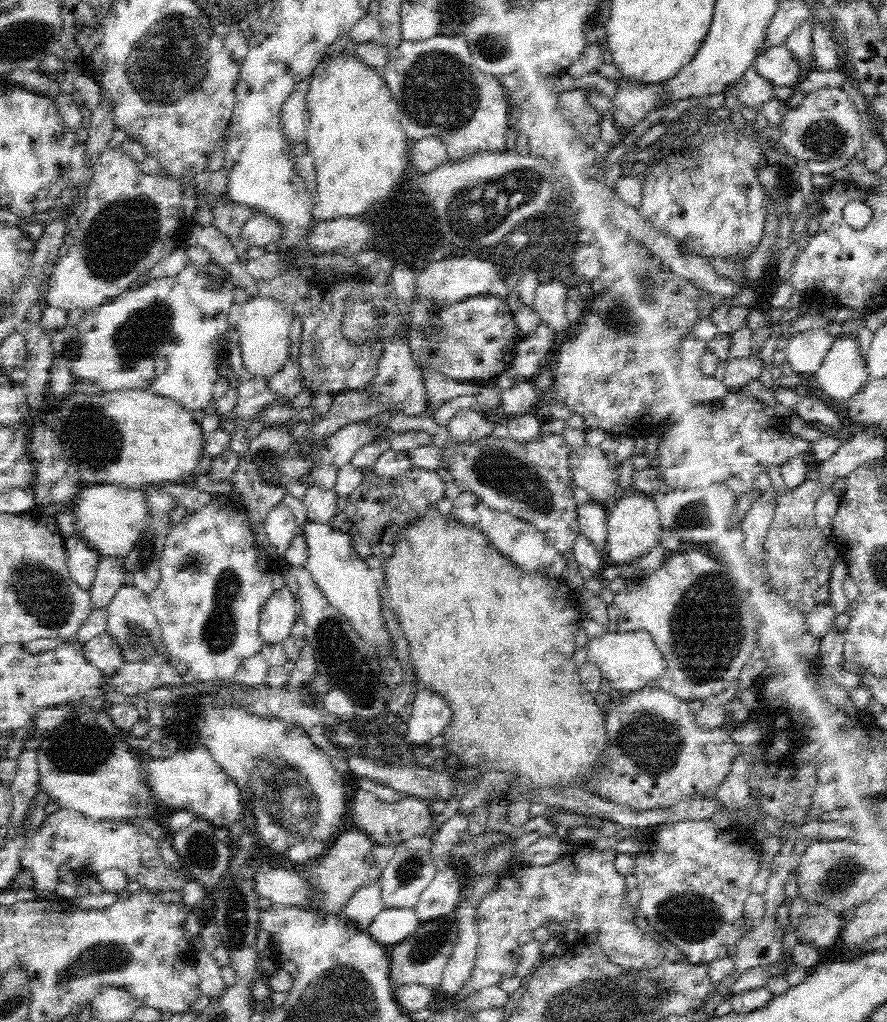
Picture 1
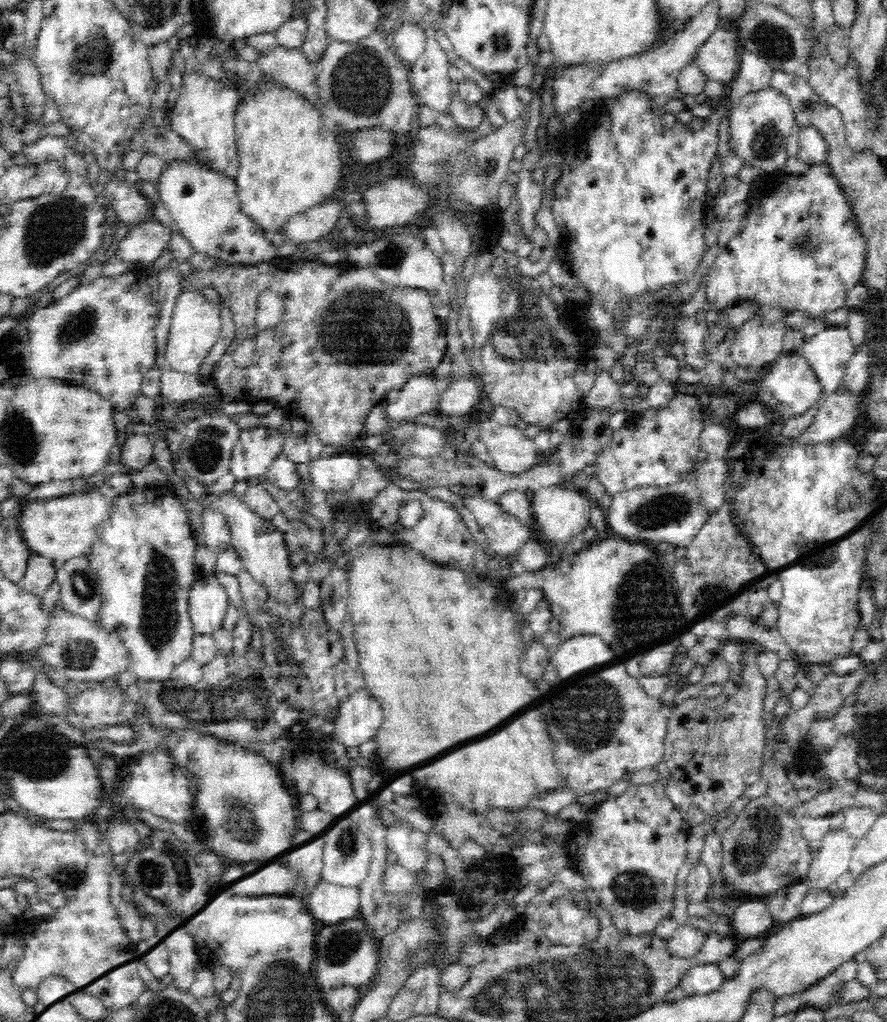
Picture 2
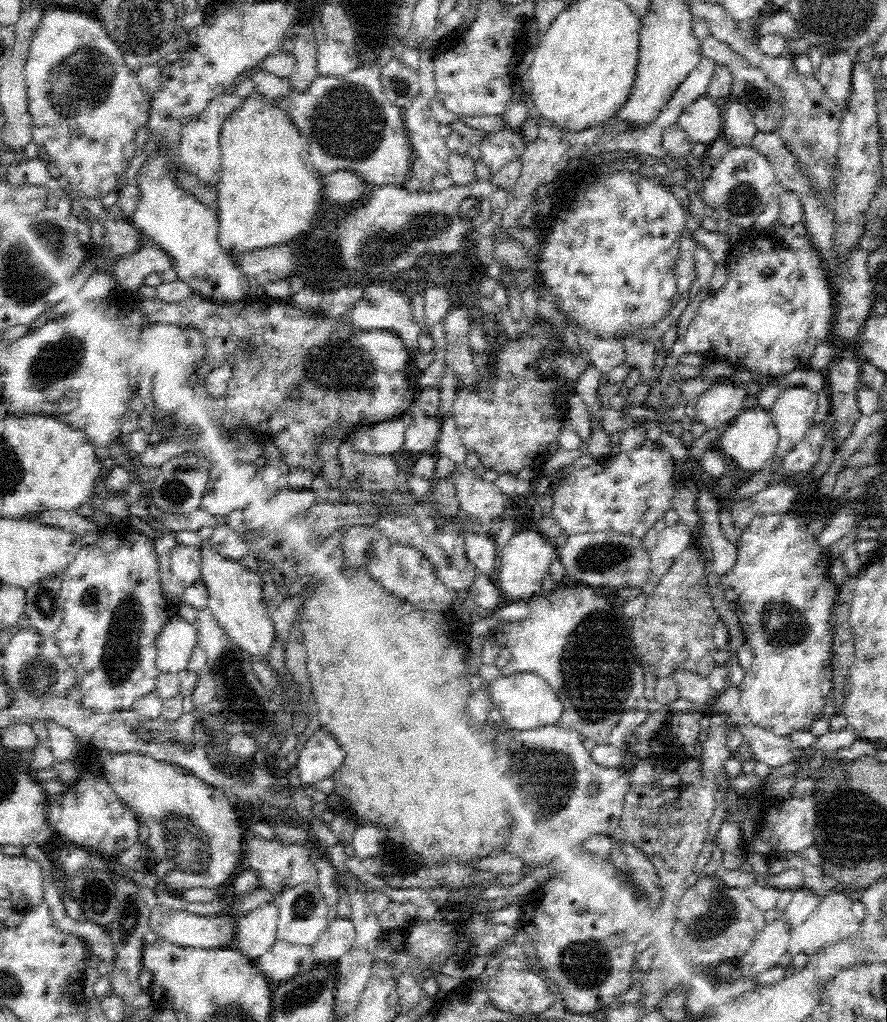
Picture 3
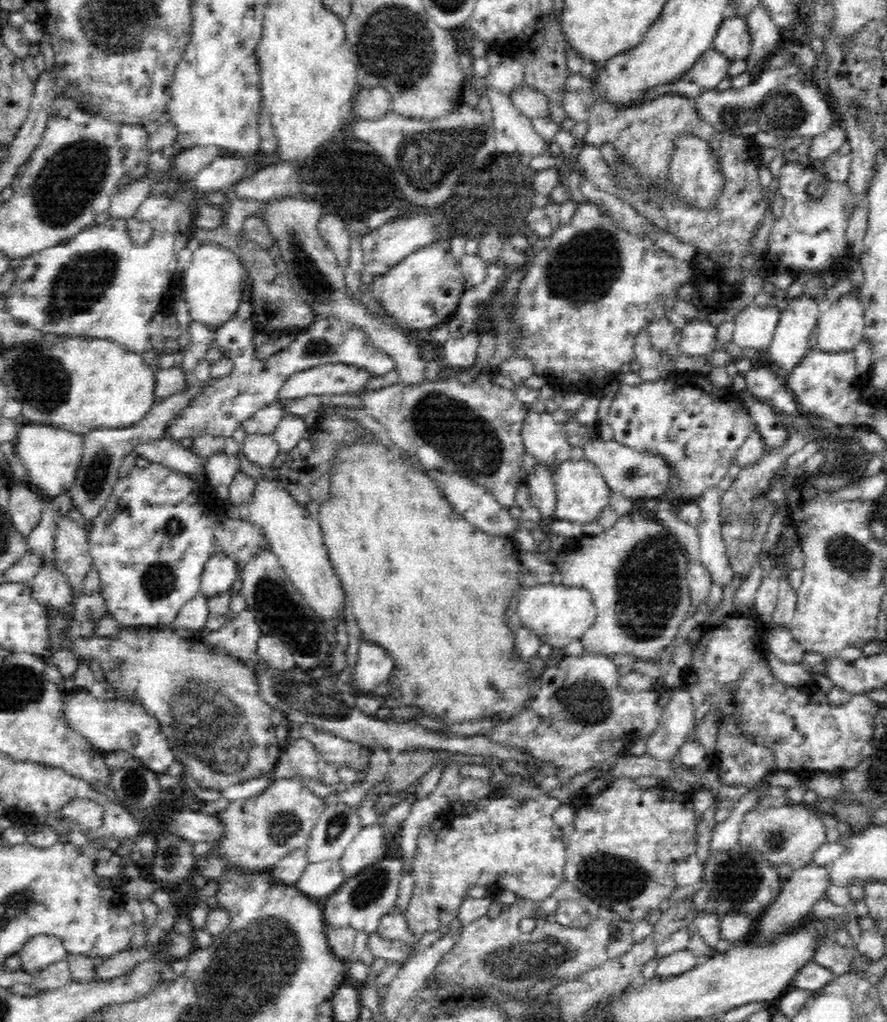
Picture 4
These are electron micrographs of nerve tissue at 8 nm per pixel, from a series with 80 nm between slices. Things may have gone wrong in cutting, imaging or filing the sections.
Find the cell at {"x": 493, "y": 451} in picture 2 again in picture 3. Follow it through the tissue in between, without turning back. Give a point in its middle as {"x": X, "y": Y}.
{"x": 480, "y": 500}

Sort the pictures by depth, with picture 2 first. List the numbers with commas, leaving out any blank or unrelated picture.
2, 3, 1, 4

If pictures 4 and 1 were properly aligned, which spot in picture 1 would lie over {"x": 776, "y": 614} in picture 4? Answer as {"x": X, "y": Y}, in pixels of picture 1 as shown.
{"x": 831, "y": 639}

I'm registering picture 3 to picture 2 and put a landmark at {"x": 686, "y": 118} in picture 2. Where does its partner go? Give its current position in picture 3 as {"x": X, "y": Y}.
{"x": 670, "y": 173}

